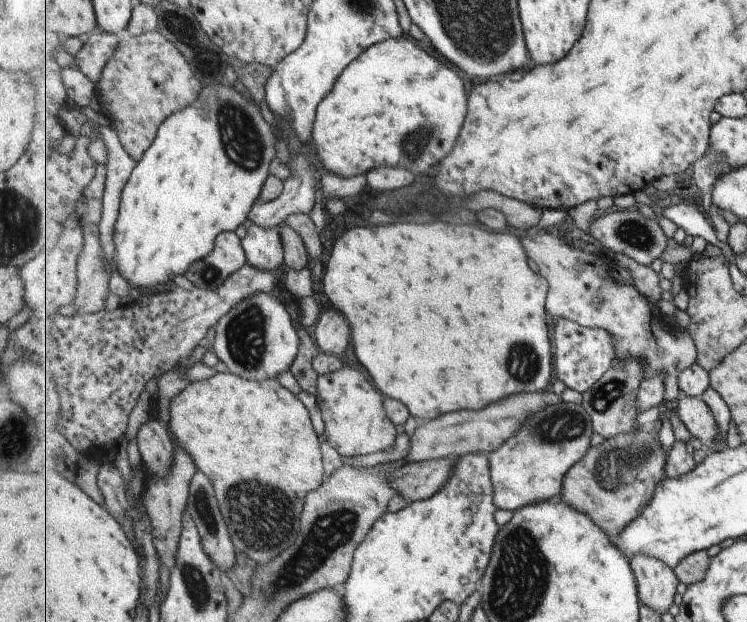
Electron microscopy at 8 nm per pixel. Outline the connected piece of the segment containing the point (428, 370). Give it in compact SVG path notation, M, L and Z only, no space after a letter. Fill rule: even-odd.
M447 222L353 227L334 242L321 285L333 308L338 309L351 322L354 352L371 376L374 385L385 398L401 400L419 422L435 420L458 410L481 410L501 398L521 392L541 392L547 389L549 382L553 380L553 350L547 326L548 312L545 312L545 300L549 295L550 285L547 278L543 278L529 266L529 256L525 254L525 247L519 235L507 232L497 234L477 226L455 226Z

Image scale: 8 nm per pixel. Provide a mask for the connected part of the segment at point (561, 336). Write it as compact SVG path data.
M558 319L554 323L556 376L570 389L586 393L611 370L619 358L613 336L603 328L585 327L577 322Z

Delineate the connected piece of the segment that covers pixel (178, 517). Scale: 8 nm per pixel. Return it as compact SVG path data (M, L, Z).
M175 444L175 464L171 468L171 474L167 478L163 478L149 491L149 496L145 499L147 504L147 511L151 516L153 522L153 536L155 536L155 546L158 550L160 562L168 568L173 570L177 564L177 554L179 554L179 543L182 535L183 514L187 511L187 505L190 495L190 486L195 473L198 471L193 462L193 458L183 452L183 448Z

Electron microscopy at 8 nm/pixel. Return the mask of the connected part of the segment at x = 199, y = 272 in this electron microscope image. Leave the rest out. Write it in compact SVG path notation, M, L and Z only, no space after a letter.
M222 232L215 241L214 251L198 261L184 276L194 286L206 291L219 290L235 272L247 265L246 249L235 232Z

